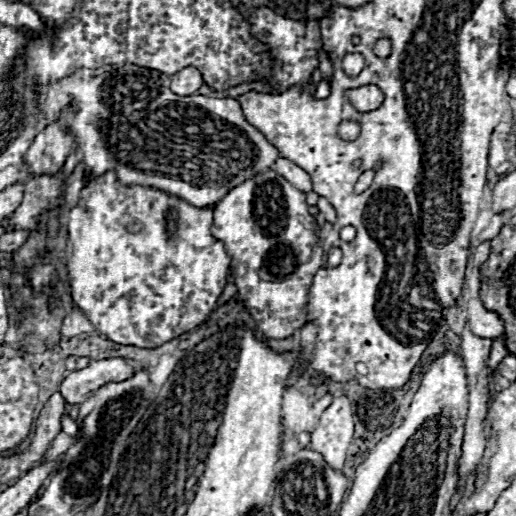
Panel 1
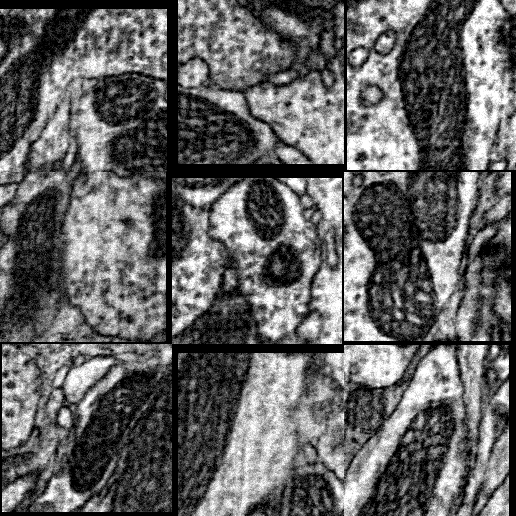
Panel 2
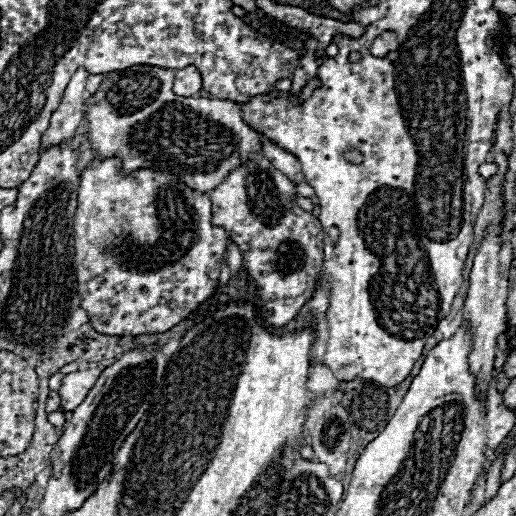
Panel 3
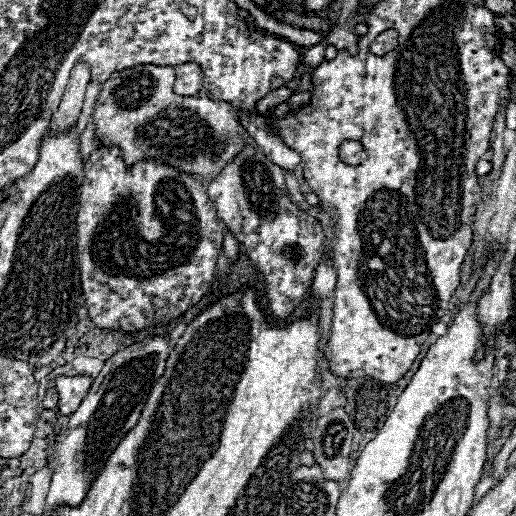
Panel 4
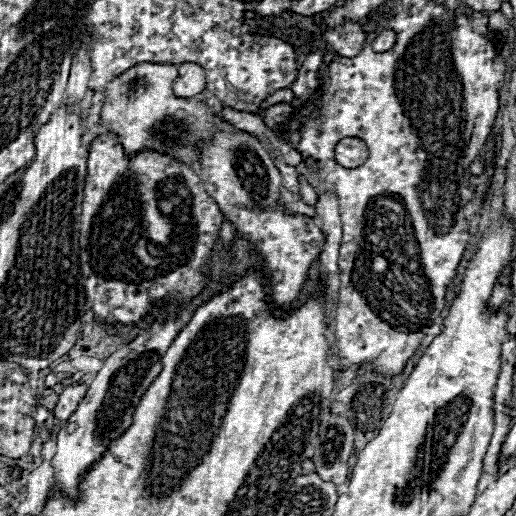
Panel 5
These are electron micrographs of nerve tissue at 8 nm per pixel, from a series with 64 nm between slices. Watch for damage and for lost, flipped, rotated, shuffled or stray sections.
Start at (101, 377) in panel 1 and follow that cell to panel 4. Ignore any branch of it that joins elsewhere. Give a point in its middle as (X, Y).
(72, 389)

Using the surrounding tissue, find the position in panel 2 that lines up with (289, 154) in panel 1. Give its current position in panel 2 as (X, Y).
(295, 145)

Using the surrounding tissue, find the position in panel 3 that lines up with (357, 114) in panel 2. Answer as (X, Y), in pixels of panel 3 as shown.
(354, 116)

